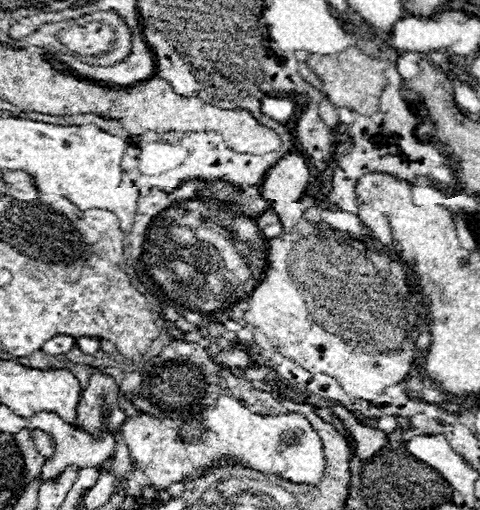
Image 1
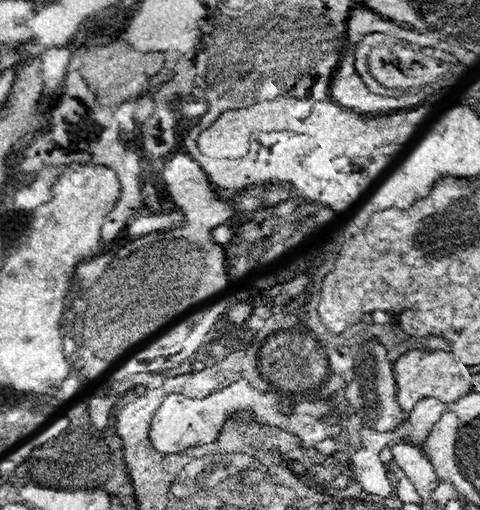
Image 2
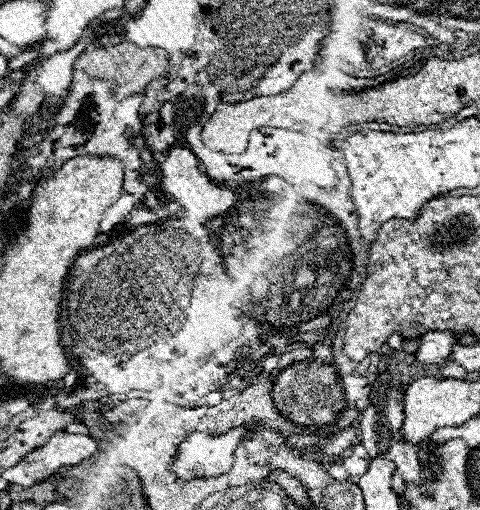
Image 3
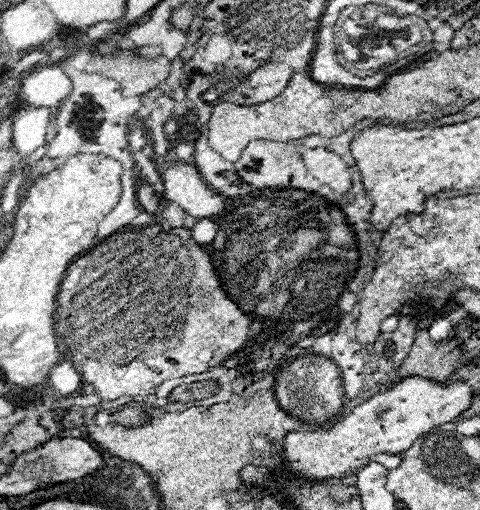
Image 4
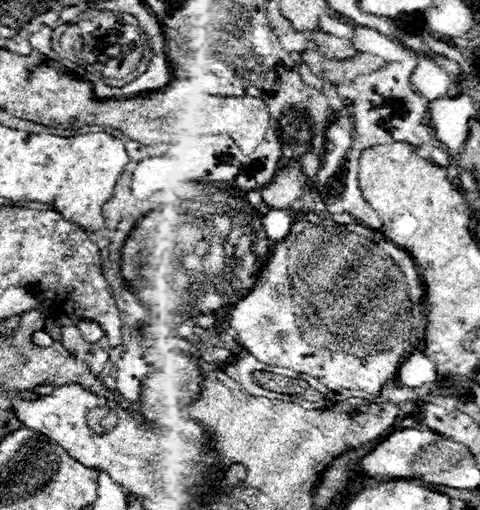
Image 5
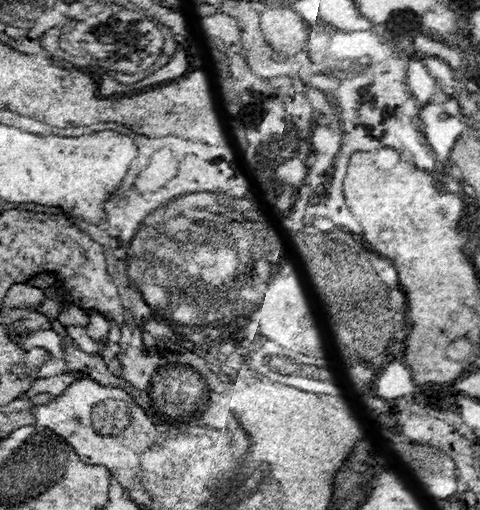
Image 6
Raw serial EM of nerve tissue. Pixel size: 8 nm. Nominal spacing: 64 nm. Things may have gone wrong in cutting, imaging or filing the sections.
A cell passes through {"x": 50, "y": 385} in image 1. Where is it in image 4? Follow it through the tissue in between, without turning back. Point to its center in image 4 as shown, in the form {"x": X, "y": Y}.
{"x": 414, "y": 405}

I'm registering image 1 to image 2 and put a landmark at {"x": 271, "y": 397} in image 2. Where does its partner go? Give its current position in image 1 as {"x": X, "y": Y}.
{"x": 199, "y": 421}

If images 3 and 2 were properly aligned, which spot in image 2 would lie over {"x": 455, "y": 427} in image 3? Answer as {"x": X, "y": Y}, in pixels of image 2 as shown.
{"x": 445, "y": 403}

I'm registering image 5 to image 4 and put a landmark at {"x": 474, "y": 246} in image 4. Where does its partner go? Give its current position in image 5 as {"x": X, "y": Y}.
{"x": 5, "y": 254}

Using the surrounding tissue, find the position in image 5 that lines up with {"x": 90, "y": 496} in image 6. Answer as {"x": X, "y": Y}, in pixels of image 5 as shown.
{"x": 81, "y": 500}

